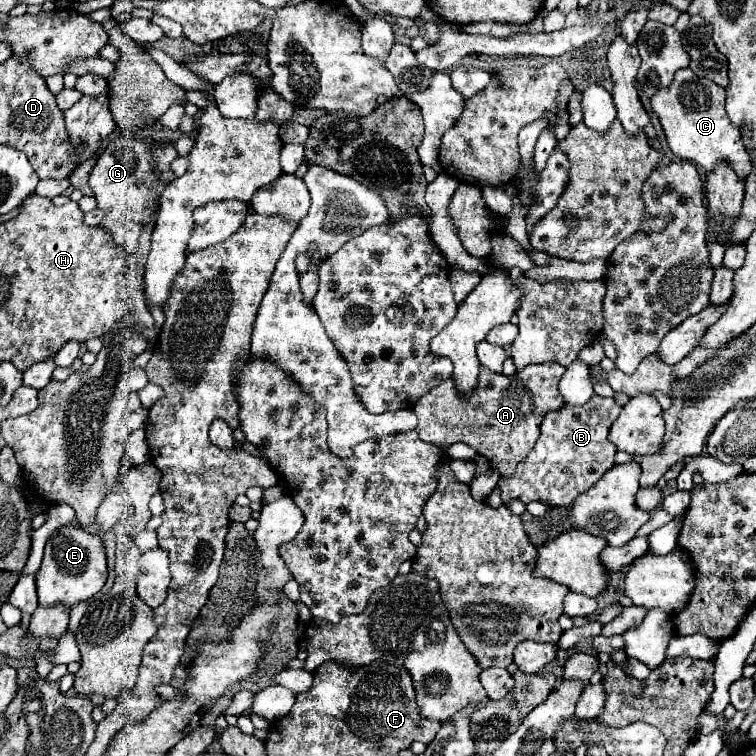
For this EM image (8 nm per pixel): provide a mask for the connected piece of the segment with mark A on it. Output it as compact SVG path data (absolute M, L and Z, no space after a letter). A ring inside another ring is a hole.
M555 362L531 364L513 376L503 376L481 368L479 388L467 400L455 392L455 382L449 378L413 406L419 418L415 430L423 442L431 442L435 446L465 442L481 456L489 458L491 468L499 470L501 476L509 476L537 442L543 416L563 406L563 398L559 394L559 378L563 372L565 368Z

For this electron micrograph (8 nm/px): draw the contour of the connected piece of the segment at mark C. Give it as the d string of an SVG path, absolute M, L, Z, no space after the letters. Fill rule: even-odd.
M691 68L675 72L671 86L661 88L651 98L651 108L659 116L669 148L675 156L699 164L703 170L715 168L717 160L727 158L743 180L751 170L749 154L741 142L741 132L725 112L725 90L707 78L699 78Z

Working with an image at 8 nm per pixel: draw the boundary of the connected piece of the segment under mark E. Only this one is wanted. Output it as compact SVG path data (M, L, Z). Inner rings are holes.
M65 526L57 530L45 546L45 558L39 574L35 576L39 606L49 608L55 604L63 604L65 608L73 608L79 602L93 598L107 582L107 562L105 562L105 546L101 538L87 534L83 528Z

